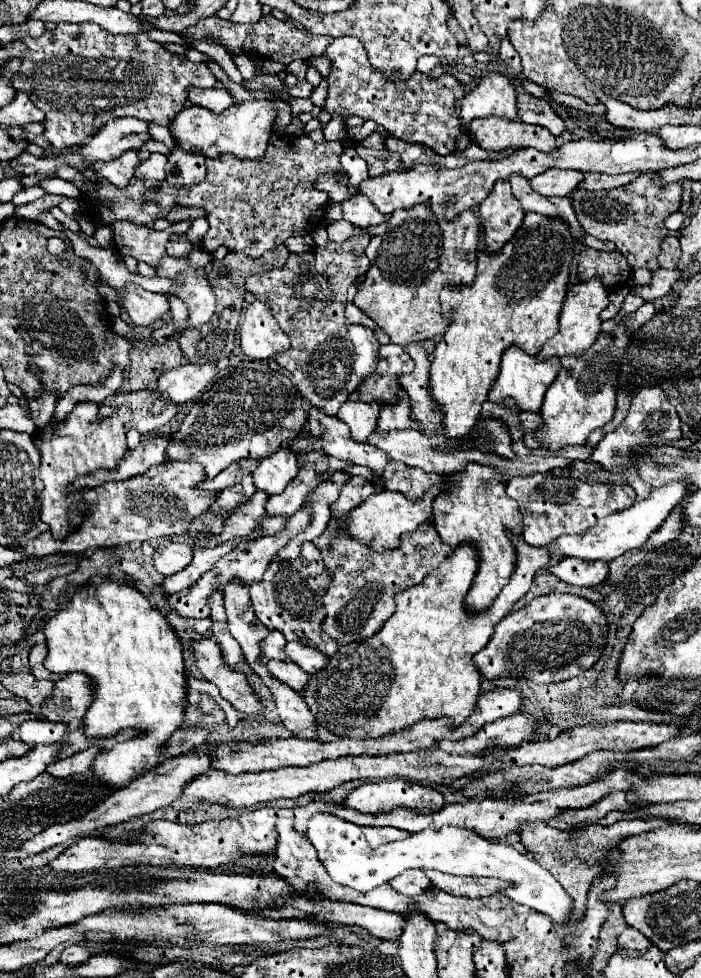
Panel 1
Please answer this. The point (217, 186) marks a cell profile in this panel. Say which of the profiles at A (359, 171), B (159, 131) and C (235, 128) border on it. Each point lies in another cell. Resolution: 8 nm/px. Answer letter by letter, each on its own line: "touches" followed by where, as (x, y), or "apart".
A: touches (339, 158)
B: apart
C: touches (242, 157)

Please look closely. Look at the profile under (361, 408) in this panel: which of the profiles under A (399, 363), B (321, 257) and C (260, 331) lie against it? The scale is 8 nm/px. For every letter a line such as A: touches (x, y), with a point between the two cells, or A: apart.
A: touches (370, 401)
B: touches (340, 407)
C: apart

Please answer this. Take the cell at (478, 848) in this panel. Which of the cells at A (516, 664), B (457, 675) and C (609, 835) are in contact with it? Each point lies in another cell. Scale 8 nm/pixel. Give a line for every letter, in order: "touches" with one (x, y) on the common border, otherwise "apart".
A: apart
B: apart
C: touches (559, 883)

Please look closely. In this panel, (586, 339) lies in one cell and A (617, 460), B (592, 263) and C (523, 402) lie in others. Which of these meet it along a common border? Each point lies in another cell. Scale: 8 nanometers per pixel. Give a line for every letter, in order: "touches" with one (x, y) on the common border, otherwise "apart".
A: apart
B: touches (600, 278)
C: touches (547, 358)

